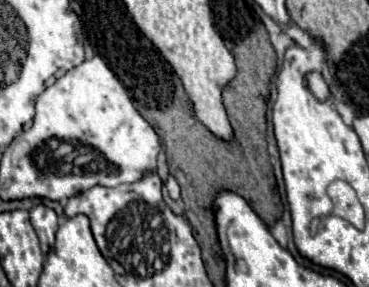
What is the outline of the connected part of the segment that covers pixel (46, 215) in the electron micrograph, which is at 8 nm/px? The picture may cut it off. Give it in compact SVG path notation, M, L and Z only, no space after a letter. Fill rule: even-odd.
M36 205L32 211L30 211L30 219L32 219L32 225L40 237L40 245L42 245L42 253L48 255L52 243L54 243L54 235L58 231L58 219L56 219L56 213L54 209L48 209L44 205Z

